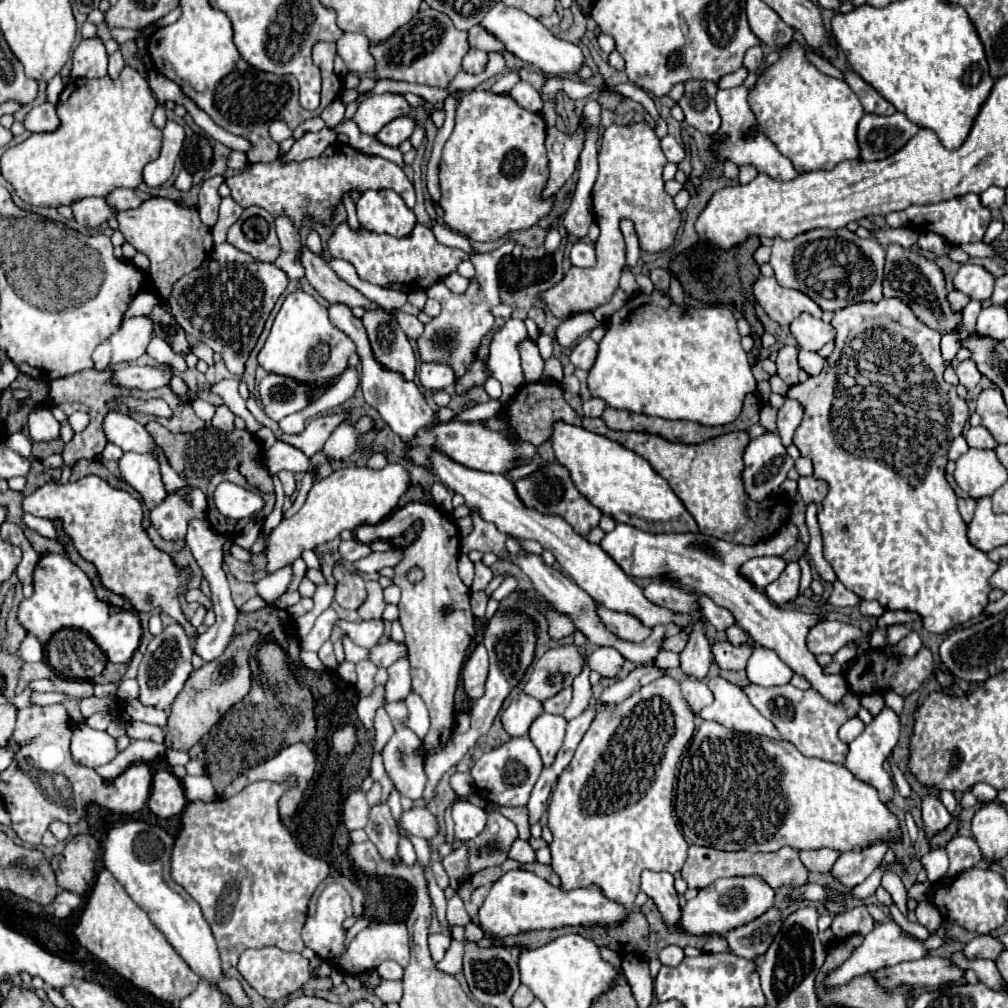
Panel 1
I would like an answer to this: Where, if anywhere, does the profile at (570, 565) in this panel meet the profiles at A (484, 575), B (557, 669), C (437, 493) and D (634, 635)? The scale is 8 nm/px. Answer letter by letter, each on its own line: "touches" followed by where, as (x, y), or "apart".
A: apart
B: apart
C: touches (444, 485)
D: touches (627, 613)

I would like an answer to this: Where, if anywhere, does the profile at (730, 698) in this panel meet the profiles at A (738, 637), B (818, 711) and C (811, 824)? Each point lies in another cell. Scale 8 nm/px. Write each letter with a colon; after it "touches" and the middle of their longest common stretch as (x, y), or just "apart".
A: apart
B: touches (760, 712)
C: touches (739, 730)

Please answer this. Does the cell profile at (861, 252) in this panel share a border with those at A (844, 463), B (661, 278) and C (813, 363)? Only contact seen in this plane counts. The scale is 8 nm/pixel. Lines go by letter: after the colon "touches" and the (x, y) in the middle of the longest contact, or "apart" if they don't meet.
A: touches (859, 302)
B: apart
C: apart

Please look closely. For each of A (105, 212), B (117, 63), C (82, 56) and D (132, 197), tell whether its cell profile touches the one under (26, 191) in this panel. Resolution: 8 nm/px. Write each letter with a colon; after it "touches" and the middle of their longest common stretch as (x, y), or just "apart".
A: touches (88, 197)
B: touches (118, 75)
C: touches (89, 78)
D: touches (121, 187)

